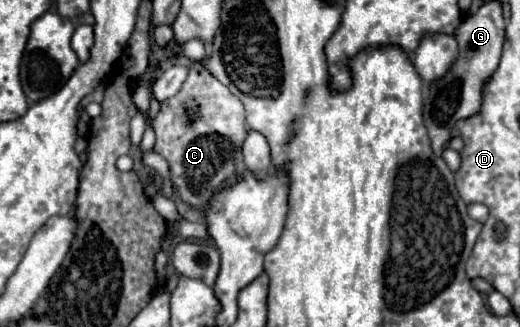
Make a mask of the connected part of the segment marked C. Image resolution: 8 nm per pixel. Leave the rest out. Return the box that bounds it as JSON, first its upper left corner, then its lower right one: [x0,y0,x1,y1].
[154,62,248,208]

